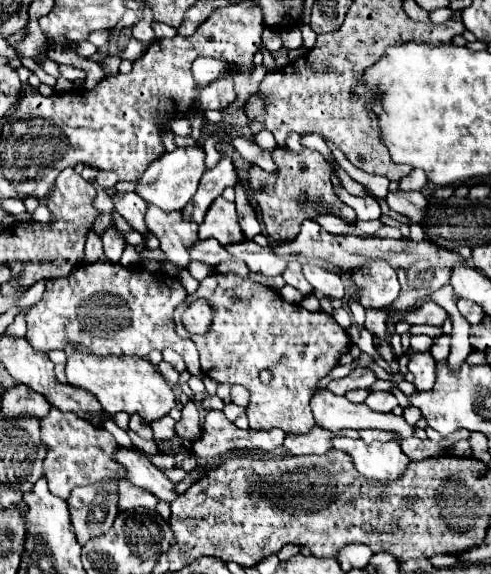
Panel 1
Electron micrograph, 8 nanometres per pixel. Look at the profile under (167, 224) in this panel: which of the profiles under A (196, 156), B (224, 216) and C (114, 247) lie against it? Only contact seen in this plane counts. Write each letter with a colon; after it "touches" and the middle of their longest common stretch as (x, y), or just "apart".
A: touches (162, 209)
B: touches (197, 232)
C: apart

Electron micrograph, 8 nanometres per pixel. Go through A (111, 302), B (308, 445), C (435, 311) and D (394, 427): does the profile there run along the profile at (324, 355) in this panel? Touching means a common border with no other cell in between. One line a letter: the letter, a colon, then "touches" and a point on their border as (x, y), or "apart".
A: touches (185, 338)
B: touches (302, 433)
C: apart
D: touches (312, 411)

